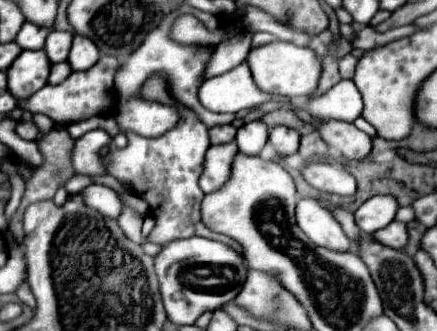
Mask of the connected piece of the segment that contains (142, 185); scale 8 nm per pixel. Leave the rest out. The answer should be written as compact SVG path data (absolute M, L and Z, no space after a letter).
M181 105L177 107L177 111L181 113L177 125L169 133L157 139L147 139L131 131L127 137L129 145L125 149L111 151L111 157L113 157L111 175L127 181L133 187L133 191L149 203L151 215L159 219L155 229L149 235L153 243L167 245L173 239L205 237L205 239L233 245L241 253L241 247L233 239L213 233L201 221L199 201L203 199L203 191L199 189L199 167L203 165L203 155L211 143L207 135L207 125L195 115L195 111Z

